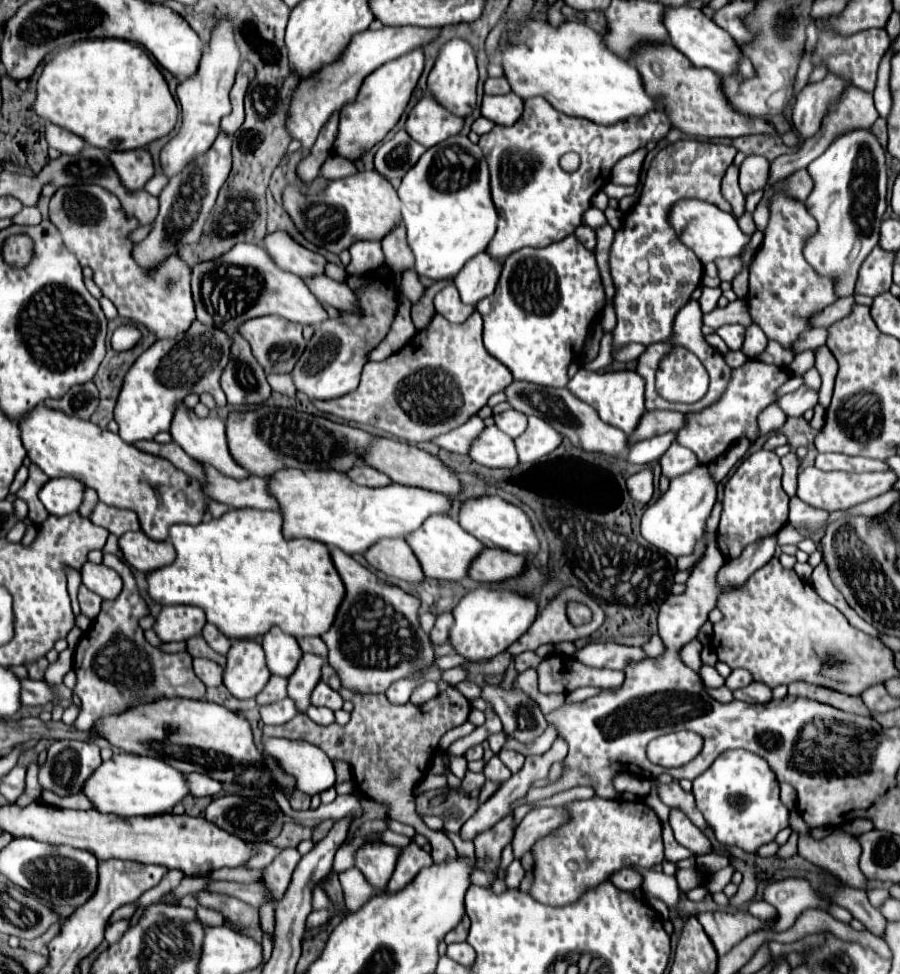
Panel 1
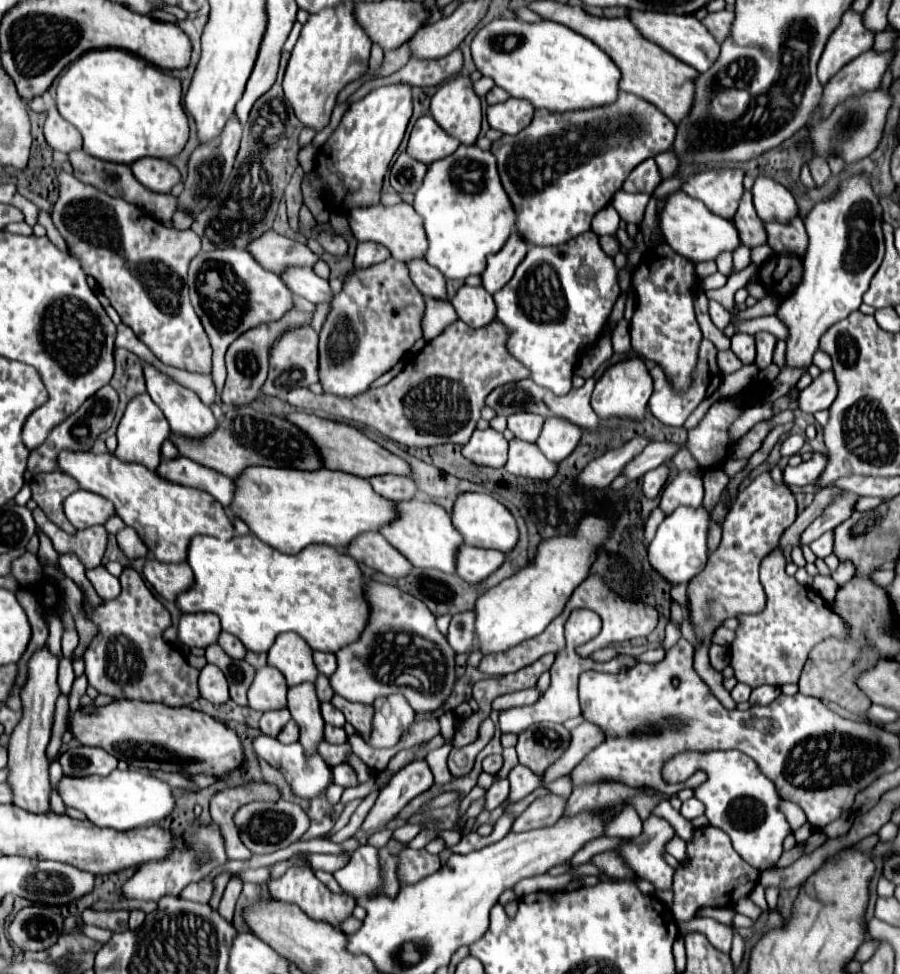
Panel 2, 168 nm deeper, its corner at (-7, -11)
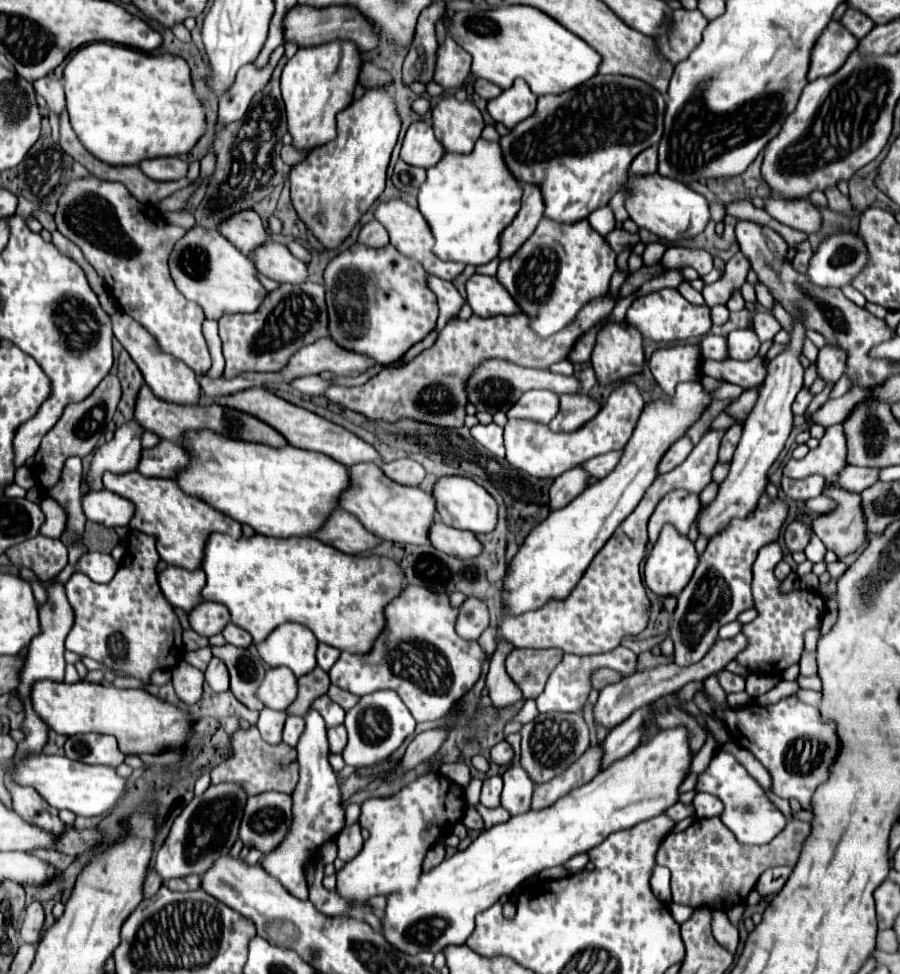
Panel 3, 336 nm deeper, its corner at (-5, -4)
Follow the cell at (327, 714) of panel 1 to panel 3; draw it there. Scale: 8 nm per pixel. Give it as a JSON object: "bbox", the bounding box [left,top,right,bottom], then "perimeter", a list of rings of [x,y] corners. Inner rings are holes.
{"bbox":[328,726,346,752],"perimeter":[[[344,726],[330,728],[328,740],[330,740],[330,752],[342,752],[346,748],[346,728]]]}

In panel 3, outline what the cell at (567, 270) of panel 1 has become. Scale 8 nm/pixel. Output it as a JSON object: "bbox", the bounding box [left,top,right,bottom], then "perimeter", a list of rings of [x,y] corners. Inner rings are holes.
{"bbox":[496,216,616,338],"perimeter":[[[544,216],[524,246],[500,262],[496,276],[518,302],[520,310],[530,316],[532,330],[548,338],[572,322],[588,300],[608,292],[614,270],[616,252],[610,250],[606,238],[600,236],[586,218],[574,222],[574,226],[562,226]]]}

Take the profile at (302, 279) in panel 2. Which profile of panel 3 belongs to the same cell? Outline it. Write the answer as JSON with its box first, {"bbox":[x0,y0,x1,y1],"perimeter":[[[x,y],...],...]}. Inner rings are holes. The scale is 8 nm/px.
{"bbox":[250,242,308,284],"perimeter":[[[266,242],[266,246],[258,246],[254,254],[250,254],[254,266],[258,266],[258,272],[276,280],[278,284],[290,282],[300,284],[306,282],[308,272],[306,264],[290,254],[290,250],[284,244],[278,242]]]}

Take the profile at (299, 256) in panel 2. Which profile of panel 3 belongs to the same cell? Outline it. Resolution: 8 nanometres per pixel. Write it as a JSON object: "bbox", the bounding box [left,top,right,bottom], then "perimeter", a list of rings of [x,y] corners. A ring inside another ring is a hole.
{"bbox":[218,210,268,256],"perimeter":[[[242,210],[242,214],[234,214],[234,218],[226,218],[226,222],[218,226],[218,230],[226,240],[230,240],[246,256],[256,246],[268,240],[266,228],[254,210]]]}

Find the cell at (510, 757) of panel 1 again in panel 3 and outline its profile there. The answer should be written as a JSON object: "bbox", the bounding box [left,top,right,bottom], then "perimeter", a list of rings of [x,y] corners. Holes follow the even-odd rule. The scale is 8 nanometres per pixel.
{"bbox":[502,766,534,816],"perimeter":[[[512,766],[504,772],[504,790],[502,790],[502,806],[512,814],[518,816],[530,810],[534,782],[526,774],[524,768]]]}

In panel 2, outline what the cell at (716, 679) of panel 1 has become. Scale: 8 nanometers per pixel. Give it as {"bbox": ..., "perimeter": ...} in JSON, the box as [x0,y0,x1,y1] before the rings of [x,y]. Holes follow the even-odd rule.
{"bbox":[688,471,798,710],"perimeter":[[[770,471],[760,473],[746,489],[742,489],[722,525],[722,543],[710,553],[706,569],[696,575],[688,585],[688,603],[690,603],[690,619],[694,623],[698,637],[702,639],[702,647],[694,653],[694,669],[702,677],[702,681],[712,689],[712,695],[722,701],[725,708],[733,710],[736,703],[730,692],[724,689],[722,673],[716,671],[708,661],[708,647],[714,631],[722,625],[724,619],[736,617],[740,613],[760,613],[764,609],[764,589],[758,581],[758,567],[762,559],[778,547],[778,539],[786,527],[794,523],[798,515],[796,499],[788,485],[776,483]]]}

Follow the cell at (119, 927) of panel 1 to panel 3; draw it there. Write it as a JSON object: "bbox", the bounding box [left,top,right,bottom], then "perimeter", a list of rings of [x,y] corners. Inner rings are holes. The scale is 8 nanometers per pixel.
{"bbox":[144,870,162,898],"perimeter":[[[150,870],[148,876],[146,876],[146,892],[144,892],[144,896],[146,896],[146,898],[152,898],[152,896],[158,892],[160,886],[162,886],[162,878],[158,878],[158,874],[154,874],[154,872]]]}

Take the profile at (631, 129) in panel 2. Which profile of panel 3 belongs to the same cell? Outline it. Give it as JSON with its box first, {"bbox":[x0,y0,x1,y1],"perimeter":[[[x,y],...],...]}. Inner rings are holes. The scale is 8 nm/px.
{"bbox":[500,74,664,222],"perimeter":[[[596,74],[590,82],[568,90],[566,94],[548,94],[538,98],[536,112],[514,126],[510,134],[502,136],[500,146],[504,152],[506,166],[522,182],[536,182],[542,186],[542,196],[546,204],[544,216],[556,222],[578,222],[588,218],[596,208],[606,206],[608,200],[626,182],[626,172],[630,162],[644,150],[660,142],[662,138],[662,116],[664,116],[664,96],[654,90],[654,86],[638,80],[626,78],[622,74],[604,76]]]}

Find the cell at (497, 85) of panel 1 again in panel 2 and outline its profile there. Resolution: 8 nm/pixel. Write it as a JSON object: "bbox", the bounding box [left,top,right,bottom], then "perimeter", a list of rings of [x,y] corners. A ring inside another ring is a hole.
{"bbox":[486,87,510,105],"perimeter":[[[492,87],[492,89],[490,89],[490,93],[486,95],[486,101],[488,101],[488,105],[504,103],[504,101],[508,101],[508,99],[510,99],[510,95],[508,95],[504,89],[500,89],[500,87]]]}

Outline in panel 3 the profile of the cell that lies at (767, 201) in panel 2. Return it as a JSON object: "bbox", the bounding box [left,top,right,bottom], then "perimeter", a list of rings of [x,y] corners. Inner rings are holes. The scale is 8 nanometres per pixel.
{"bbox":[766,200,822,234],"perimeter":[[[766,200],[766,212],[774,216],[778,222],[802,230],[806,234],[814,234],[822,226],[820,210],[808,200]]]}

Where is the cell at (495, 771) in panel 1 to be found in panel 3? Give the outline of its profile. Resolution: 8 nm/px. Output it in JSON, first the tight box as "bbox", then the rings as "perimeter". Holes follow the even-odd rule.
{"bbox":[480,776,502,808],"perimeter":[[[500,776],[486,778],[484,786],[482,786],[482,794],[480,794],[480,804],[486,808],[498,808],[500,792],[502,792],[502,778]]]}

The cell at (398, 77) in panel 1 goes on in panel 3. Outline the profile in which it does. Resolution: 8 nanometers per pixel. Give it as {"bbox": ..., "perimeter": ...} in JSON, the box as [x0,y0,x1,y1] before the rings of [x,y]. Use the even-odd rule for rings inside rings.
{"bbox":[290,90,400,248],"perimeter":[[[368,90],[338,114],[336,140],[314,148],[290,172],[290,196],[298,218],[326,248],[338,248],[358,224],[364,212],[384,192],[386,168],[400,132],[394,100],[380,90]]]}

